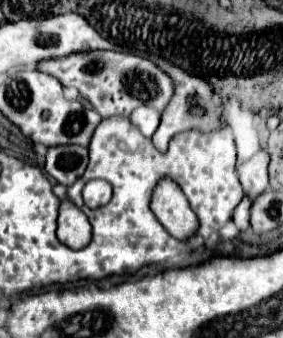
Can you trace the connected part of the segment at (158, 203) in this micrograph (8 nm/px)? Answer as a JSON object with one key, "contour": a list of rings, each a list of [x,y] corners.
{"contour":[[[162,179],[152,197],[152,211],[176,239],[186,239],[196,231],[196,215],[186,197],[170,179]]]}

